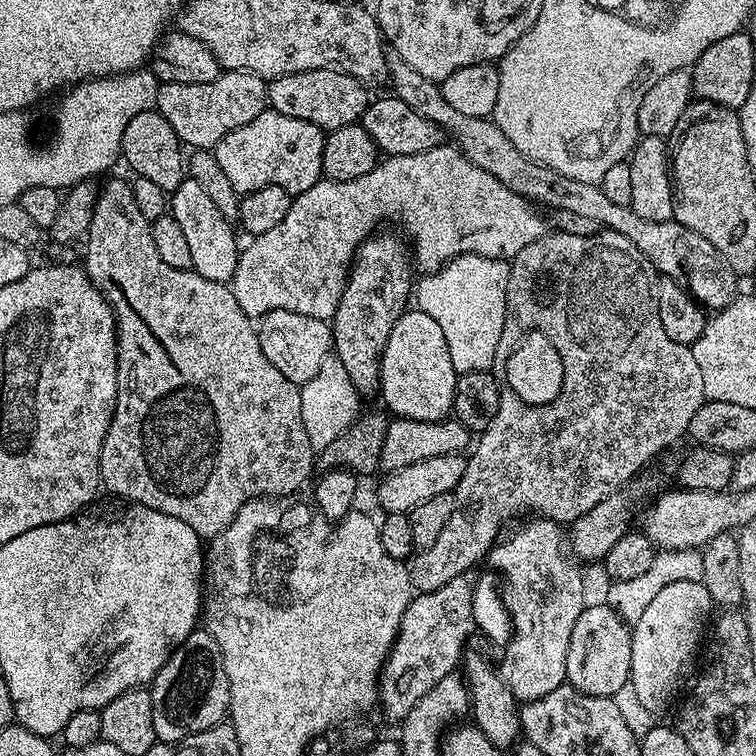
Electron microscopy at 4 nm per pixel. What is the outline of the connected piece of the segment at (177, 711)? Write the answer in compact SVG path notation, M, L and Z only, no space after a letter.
M206 630L191 632L150 685L154 702L154 734L157 741L174 744L202 730L210 730L229 715L230 686L218 650L218 642Z

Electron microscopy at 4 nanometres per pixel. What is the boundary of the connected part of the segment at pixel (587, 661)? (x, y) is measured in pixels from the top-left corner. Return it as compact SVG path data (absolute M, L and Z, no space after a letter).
M589 603L578 614L578 622L574 622L574 634L570 634L570 650L566 658L566 681L573 688L591 696L619 697L619 692L629 687L632 675L630 674L630 644L632 630L630 625L620 617L607 603Z

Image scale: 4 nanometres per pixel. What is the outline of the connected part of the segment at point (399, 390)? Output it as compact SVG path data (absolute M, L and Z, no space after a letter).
M405 310L394 322L394 330L390 330L390 338L386 342L386 350L380 359L379 399L384 399L383 407L393 417L418 422L438 422L452 416L454 406L454 386L457 373L454 362L450 362L450 346L446 346L446 337L442 335L442 326L430 318L430 314L419 310Z

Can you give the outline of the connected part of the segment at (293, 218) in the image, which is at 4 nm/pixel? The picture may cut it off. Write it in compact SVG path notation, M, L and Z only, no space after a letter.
M445 142L418 154L381 159L376 168L370 170L370 174L362 174L362 178L322 178L310 186L310 190L295 193L290 210L286 210L286 218L282 218L278 226L266 230L266 234L251 237L247 241L249 244L240 248L238 266L230 287L234 298L238 298L238 306L242 306L250 317L259 318L270 310L294 310L310 318L331 321L338 310L357 248L377 229L387 225L384 224L387 220L397 220L412 235L415 267L427 274L439 272L456 256L475 254L502 261L516 256L522 246L530 246L530 242L546 235L544 220L535 210L524 197L502 186L494 174L486 174L482 166L474 166L474 162L463 156L459 148Z

